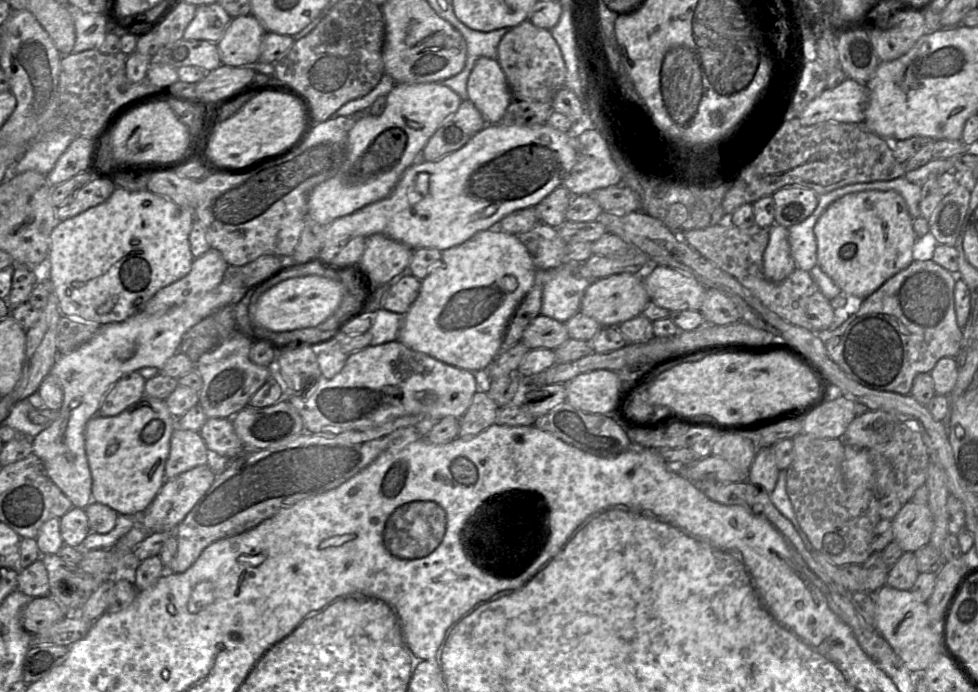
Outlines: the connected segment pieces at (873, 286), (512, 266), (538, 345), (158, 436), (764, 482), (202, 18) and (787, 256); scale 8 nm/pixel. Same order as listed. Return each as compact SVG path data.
M862 191L847 194L833 202L814 226L817 242L817 265L852 301L863 301L888 279L906 269L913 259L913 246L917 240L904 198L897 192Z
M484 230L464 243L445 249L441 260L421 280L416 300L403 315L397 341L447 365L478 372L486 370L501 352L508 324L518 305L535 283L536 267L527 248L516 235L501 230Z
M540 314L523 332L521 342L529 349L555 350L570 339L564 323Z
M144 395L138 402L112 417L95 415L85 427L85 450L92 476L92 501L106 505L119 515L140 516L150 506L165 482L165 463L176 419L170 414L165 400Z
M771 447L759 448L747 473L747 481L771 493L779 472Z
M218 3L197 6L193 20L186 27L183 39L207 40L218 44L232 17Z
M776 223L769 228L769 242L763 255L763 271L770 281L782 281L796 269L788 238L788 228Z

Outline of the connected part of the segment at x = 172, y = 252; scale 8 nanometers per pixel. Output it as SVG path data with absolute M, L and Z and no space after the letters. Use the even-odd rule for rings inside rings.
M116 187L103 203L57 223L50 235L46 266L40 273L45 274L53 286L64 316L100 325L122 322L142 311L160 289L189 273L194 260L189 244L194 220L191 209L164 196Z

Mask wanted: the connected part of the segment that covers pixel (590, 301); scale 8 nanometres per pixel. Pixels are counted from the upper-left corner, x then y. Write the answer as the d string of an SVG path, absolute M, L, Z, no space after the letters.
M620 273L593 280L585 290L580 312L595 319L602 327L618 327L642 313L650 301L641 275Z

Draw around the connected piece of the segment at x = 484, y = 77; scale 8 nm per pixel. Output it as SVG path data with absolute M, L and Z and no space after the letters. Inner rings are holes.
M480 57L467 81L467 97L480 111L487 124L500 123L512 101L505 74L497 60Z

